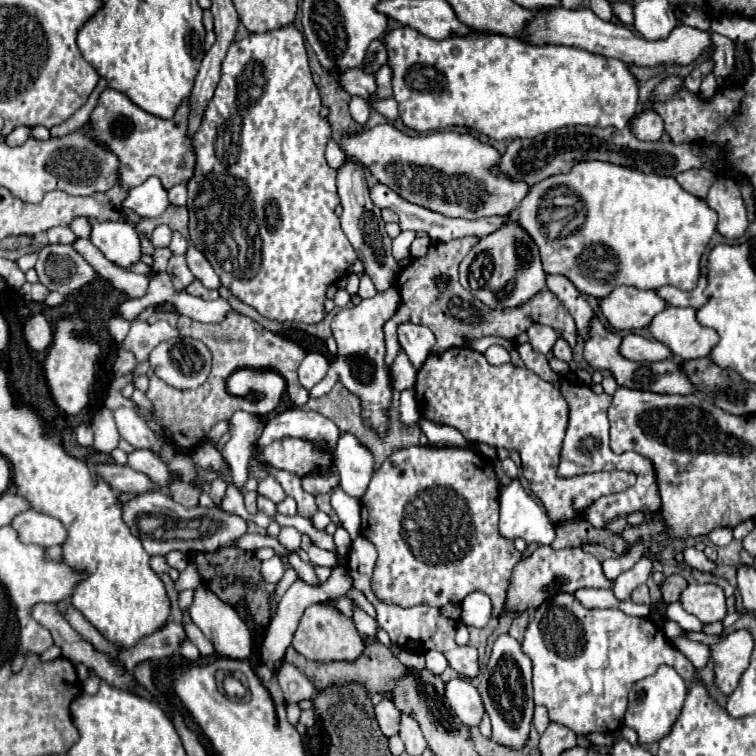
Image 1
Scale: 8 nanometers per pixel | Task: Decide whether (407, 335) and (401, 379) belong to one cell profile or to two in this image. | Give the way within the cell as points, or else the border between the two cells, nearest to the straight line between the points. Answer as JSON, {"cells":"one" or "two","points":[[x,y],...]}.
{"cells":"two","points":[[401,349],[408,355],[408,360],[412,363],[412,366],[417,371]]}

